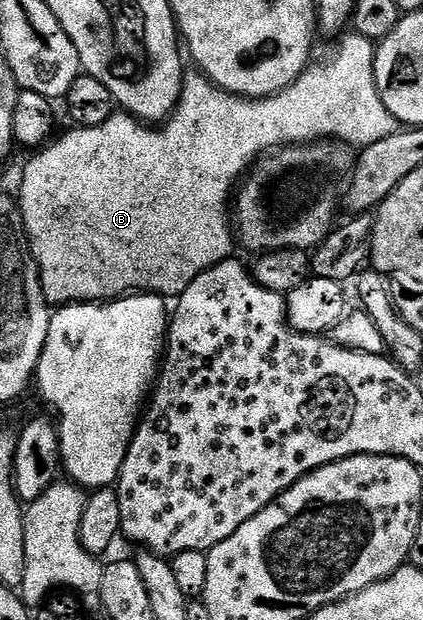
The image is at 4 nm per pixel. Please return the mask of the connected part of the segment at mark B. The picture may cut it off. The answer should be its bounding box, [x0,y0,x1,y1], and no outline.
[17,33,401,304]

